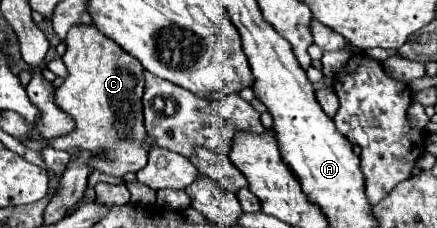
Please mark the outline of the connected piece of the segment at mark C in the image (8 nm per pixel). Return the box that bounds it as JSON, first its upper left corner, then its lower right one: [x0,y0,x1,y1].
[52,25,148,177]

